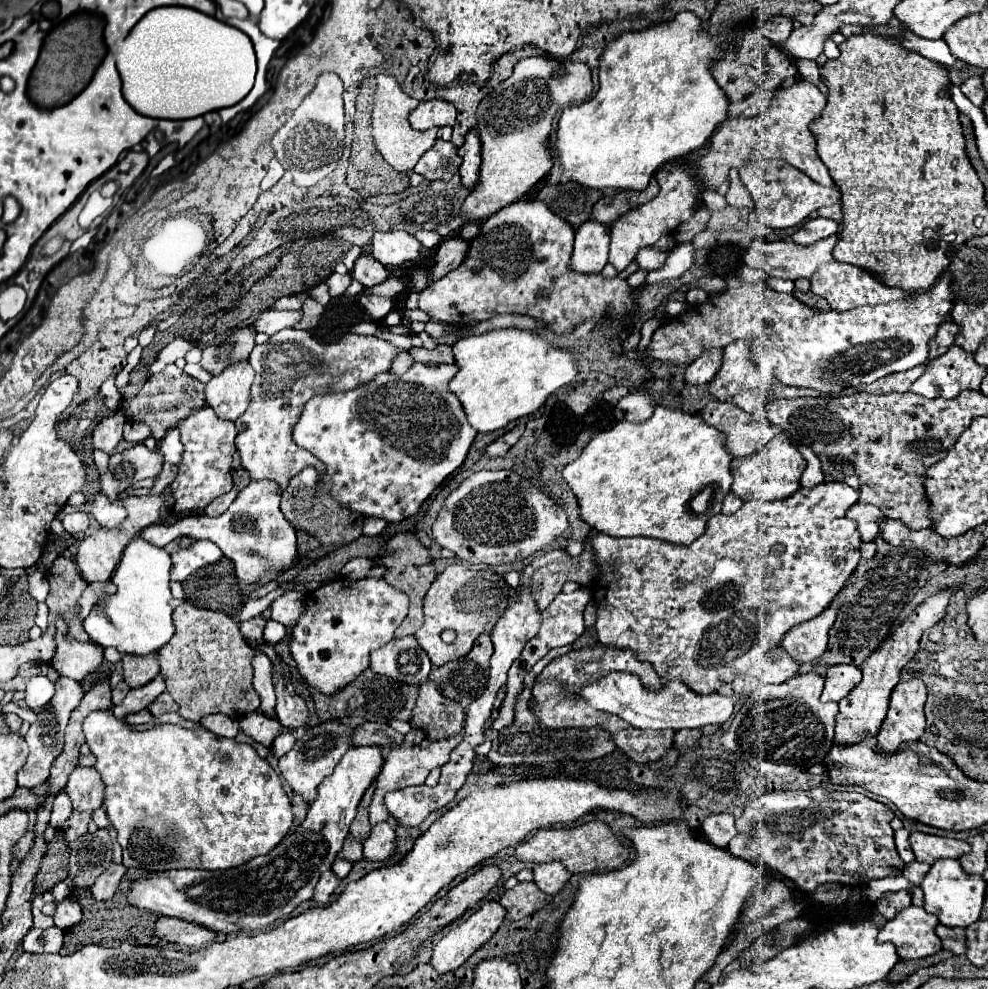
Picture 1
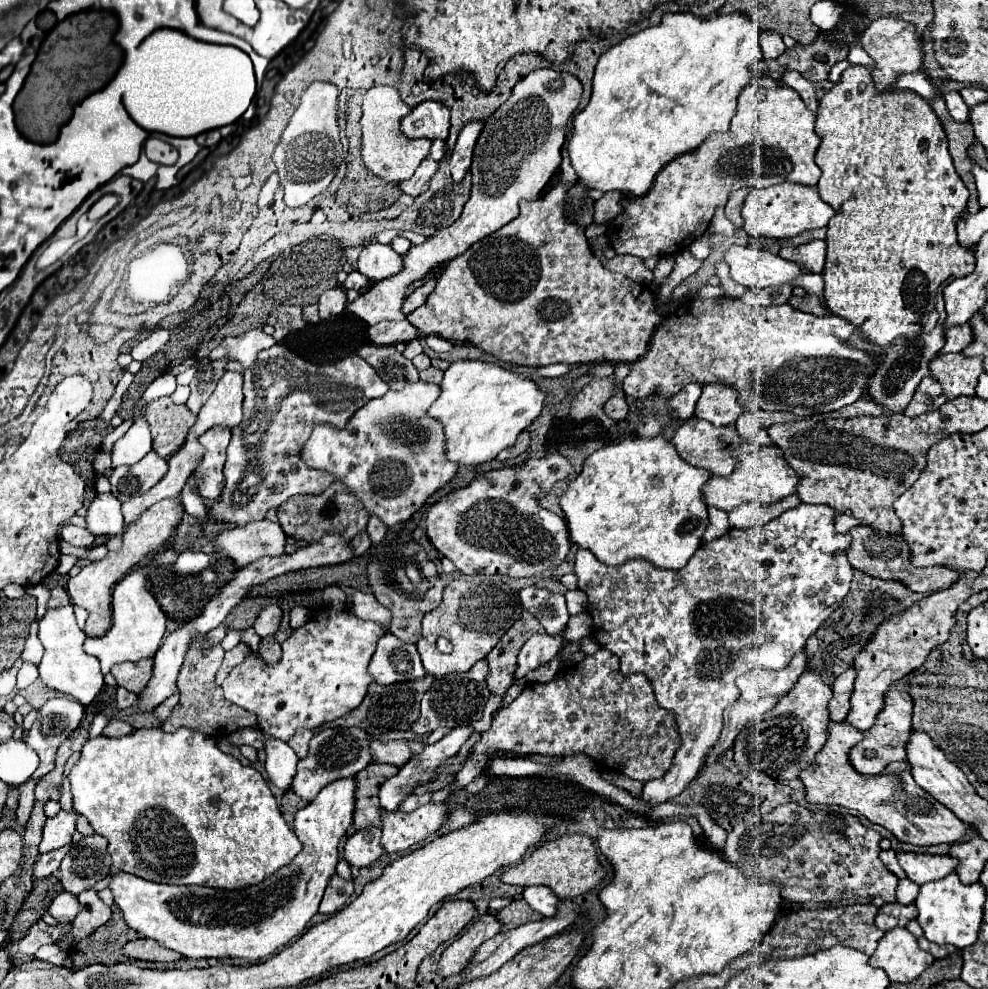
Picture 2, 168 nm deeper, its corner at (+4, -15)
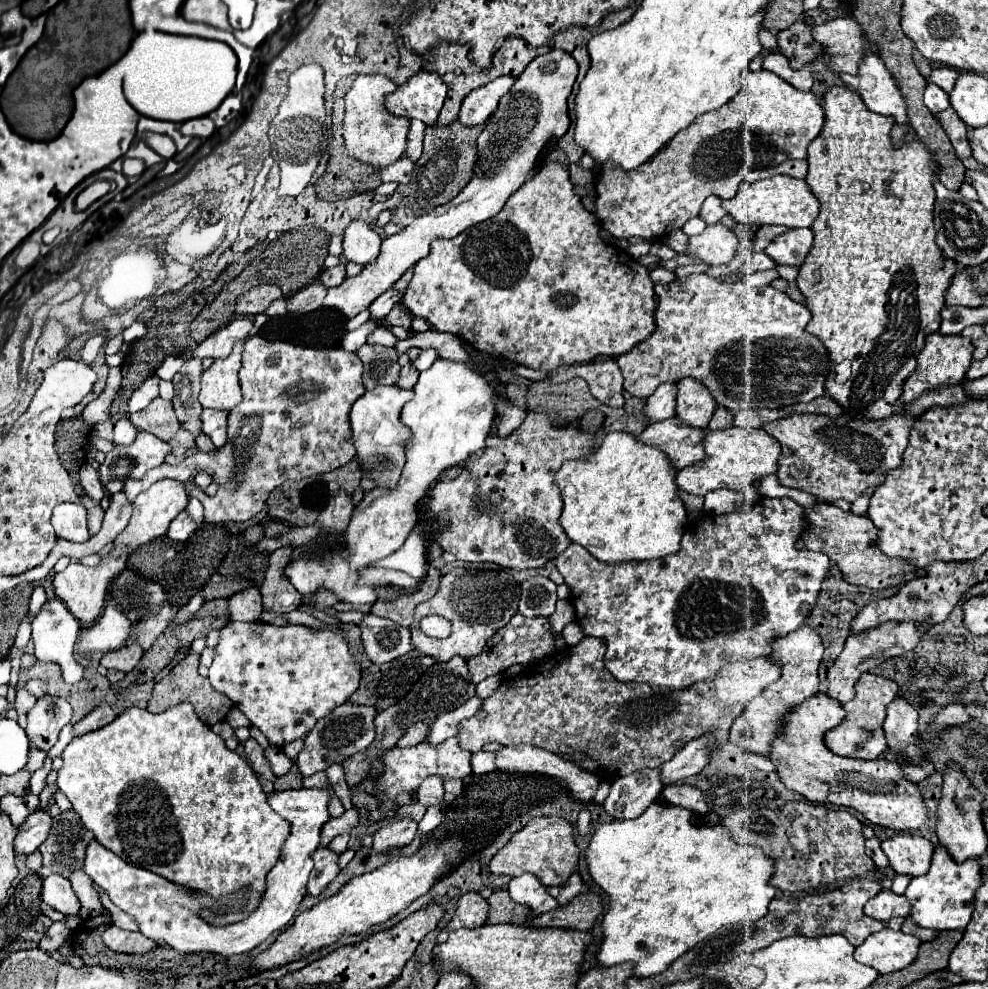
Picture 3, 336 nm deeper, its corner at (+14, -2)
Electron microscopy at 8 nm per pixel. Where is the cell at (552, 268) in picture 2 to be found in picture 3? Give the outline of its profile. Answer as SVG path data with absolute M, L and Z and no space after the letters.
M558 161L546 163L532 179L528 179L520 189L516 189L498 215L462 231L454 239L436 239L432 243L430 255L420 259L420 263L416 263L414 277L404 293L402 303L406 305L412 317L426 319L436 331L458 335L460 339L468 341L478 351L486 351L494 357L510 359L514 363L520 363L532 369L542 369L542 371L552 371L560 365L584 365L598 357L620 357L622 353L628 353L634 345L644 341L654 331L654 307L656 307L654 283L648 277L648 269L640 265L634 257L630 257L624 249L618 251L616 245L608 245L600 241L596 215L592 215L580 205L580 197L574 193L574 185L570 183L566 165Z

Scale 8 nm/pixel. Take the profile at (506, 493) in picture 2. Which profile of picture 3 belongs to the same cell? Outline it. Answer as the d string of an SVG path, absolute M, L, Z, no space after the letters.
M548 409L528 411L524 423L506 439L498 439L494 435L488 437L488 447L470 455L462 473L452 479L440 479L428 491L428 517L440 523L440 529L428 529L430 537L448 553L452 553L460 561L490 561L508 569L532 569L542 567L546 561L554 559L562 553L570 539L558 523L562 513L562 497L556 487L554 475L562 467L562 463L572 459L582 459L592 453L592 433L554 427L552 415Z

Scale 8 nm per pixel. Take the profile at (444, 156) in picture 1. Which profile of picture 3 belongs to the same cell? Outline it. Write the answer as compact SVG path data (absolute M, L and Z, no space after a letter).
M406 155L400 157L396 163L392 163L390 167L384 167L380 173L382 181L394 181L394 183L402 183L406 185L412 177L412 171L414 171L414 161L408 159Z

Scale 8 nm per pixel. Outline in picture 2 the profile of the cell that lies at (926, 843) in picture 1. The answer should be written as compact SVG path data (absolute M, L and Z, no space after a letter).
M900 852L896 854L896 858L902 870L906 872L906 876L920 886L948 876L950 872L956 870L956 864L958 864L958 860L954 860L952 856L932 856L932 854Z

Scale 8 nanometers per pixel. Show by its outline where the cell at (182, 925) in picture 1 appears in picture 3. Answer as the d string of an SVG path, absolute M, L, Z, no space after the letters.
M110 925L104 931L104 943L108 949L118 953L148 953L156 947L152 939L146 939L138 931L126 931L116 925Z

